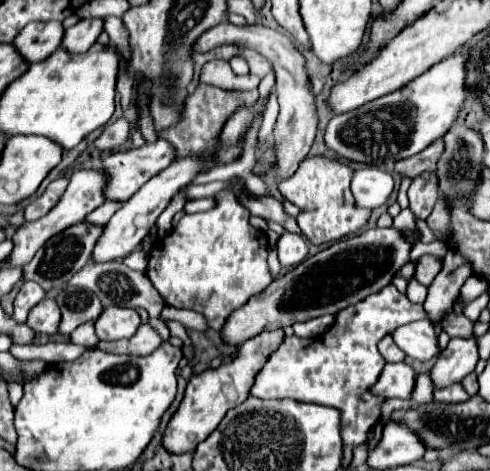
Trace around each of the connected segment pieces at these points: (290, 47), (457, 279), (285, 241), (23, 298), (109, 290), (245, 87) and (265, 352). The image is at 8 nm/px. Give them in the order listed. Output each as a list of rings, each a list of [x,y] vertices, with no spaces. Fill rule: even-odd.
[[[221,21],[219,25],[211,27],[207,33],[203,33],[193,47],[193,53],[207,53],[219,45],[225,43],[239,43],[241,47],[249,47],[257,53],[261,53],[263,57],[267,57],[273,65],[275,71],[275,91],[277,91],[277,99],[281,105],[277,123],[275,123],[275,131],[273,131],[273,149],[275,149],[275,181],[285,181],[299,165],[301,159],[307,157],[311,143],[315,139],[315,131],[317,131],[317,115],[315,115],[315,103],[313,103],[313,95],[307,89],[307,81],[309,75],[305,73],[305,57],[299,53],[299,49],[293,45],[293,41],[279,33],[273,31],[269,27],[265,27],[263,23],[247,23],[247,25],[233,25],[229,21]]]
[[[447,251],[443,271],[429,285],[429,295],[423,303],[427,311],[427,319],[431,323],[439,325],[443,321],[443,315],[451,311],[453,301],[459,297],[459,289],[469,275],[471,275],[471,267],[467,265],[467,261],[463,261],[459,253]]]
[[[285,231],[279,241],[277,241],[277,251],[279,251],[279,261],[285,269],[299,265],[307,257],[307,241],[299,233],[289,233]]]
[[[25,283],[19,295],[15,297],[15,311],[13,311],[15,321],[25,323],[29,309],[37,305],[41,299],[45,299],[45,291],[39,287],[39,283]]]
[[[111,261],[111,263],[101,263],[101,265],[93,265],[93,263],[89,265],[89,263],[87,263],[63,288],[51,290],[46,294],[46,298],[55,299],[57,295],[69,285],[85,287],[85,289],[95,291],[95,295],[99,295],[103,307],[109,307],[109,305],[131,307],[131,309],[143,307],[143,309],[149,313],[149,323],[151,323],[153,327],[157,327],[157,325],[161,323],[161,321],[159,321],[159,315],[161,315],[161,309],[165,307],[161,295],[155,291],[155,287],[153,287],[151,281],[145,277],[145,273],[133,271],[133,269],[129,269],[127,265],[123,265],[121,261]]]
[[[213,59],[213,63],[205,63],[199,75],[199,83],[207,83],[219,89],[227,89],[227,91],[249,91],[249,89],[257,89],[259,85],[259,77],[257,75],[245,75],[239,77],[231,71],[227,61],[221,59]]]
[[[283,329],[263,331],[239,347],[239,355],[235,361],[223,363],[217,369],[207,369],[199,375],[193,375],[191,381],[187,383],[185,397],[183,397],[179,409],[171,415],[171,419],[163,431],[163,437],[161,437],[163,447],[169,453],[187,453],[187,451],[193,451],[203,439],[207,439],[207,435],[219,425],[219,421],[225,417],[225,413],[231,407],[235,407],[247,399],[251,383],[253,383],[259,367],[263,367],[263,361],[269,357],[271,351],[275,351],[281,345],[281,341],[283,341]]]

